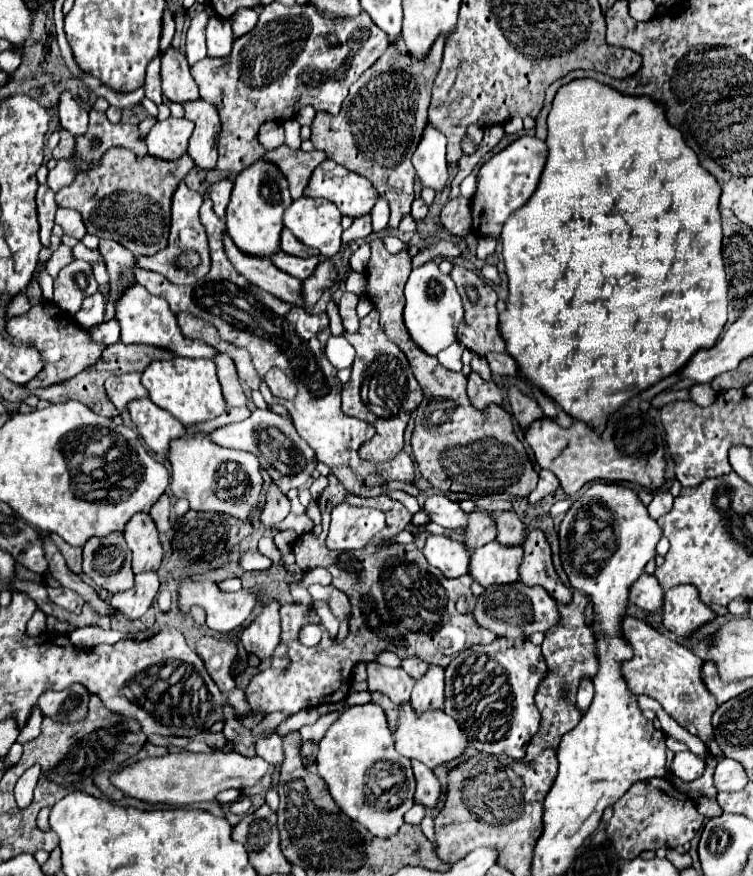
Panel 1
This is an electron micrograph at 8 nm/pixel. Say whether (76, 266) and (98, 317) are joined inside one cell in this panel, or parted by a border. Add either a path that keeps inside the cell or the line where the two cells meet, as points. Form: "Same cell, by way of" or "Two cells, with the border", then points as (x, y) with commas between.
Two cells, with the border (73, 317), (80, 311), (84, 299), (87, 299), (89, 294), (98, 292)

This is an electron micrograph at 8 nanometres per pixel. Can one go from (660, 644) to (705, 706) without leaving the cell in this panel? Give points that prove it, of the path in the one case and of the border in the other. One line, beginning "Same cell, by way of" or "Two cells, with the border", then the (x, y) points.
Same cell, by way of (697, 682)

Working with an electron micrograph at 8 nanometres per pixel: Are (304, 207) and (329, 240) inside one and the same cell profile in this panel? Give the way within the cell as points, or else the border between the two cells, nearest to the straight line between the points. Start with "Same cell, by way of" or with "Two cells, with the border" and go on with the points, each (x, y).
Same cell, by way of (311, 225)

